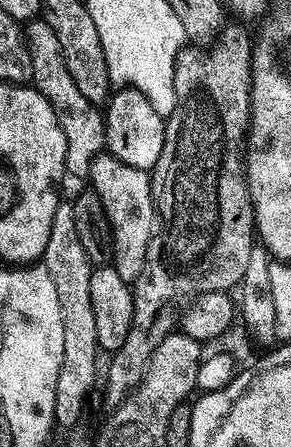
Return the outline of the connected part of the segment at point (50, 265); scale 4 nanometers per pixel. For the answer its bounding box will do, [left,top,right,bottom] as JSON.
[41,201,101,407]

